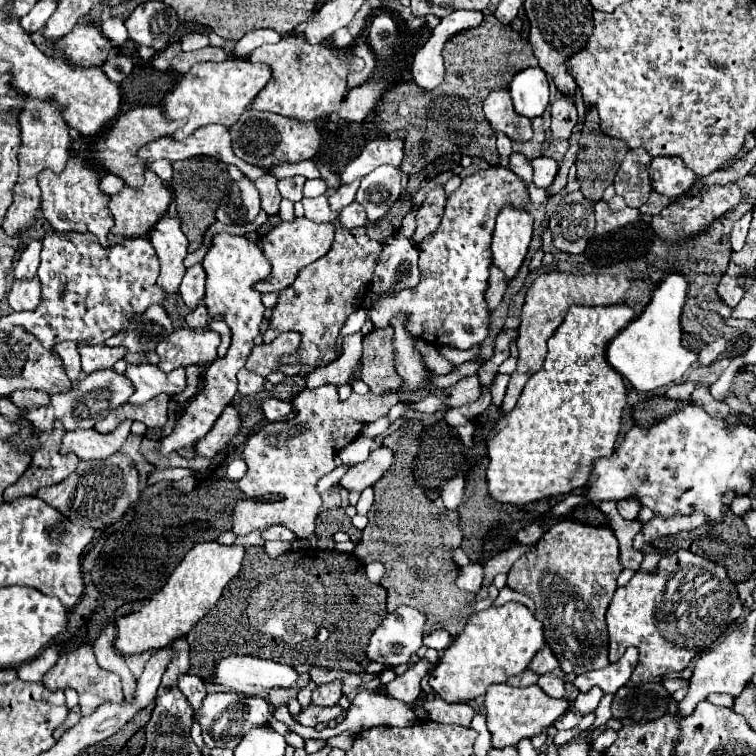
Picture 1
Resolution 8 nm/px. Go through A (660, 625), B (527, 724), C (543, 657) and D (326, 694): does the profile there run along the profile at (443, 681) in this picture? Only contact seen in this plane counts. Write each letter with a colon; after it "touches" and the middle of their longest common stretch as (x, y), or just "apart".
A: apart
B: touches (493, 684)
C: touches (534, 655)
D: apart

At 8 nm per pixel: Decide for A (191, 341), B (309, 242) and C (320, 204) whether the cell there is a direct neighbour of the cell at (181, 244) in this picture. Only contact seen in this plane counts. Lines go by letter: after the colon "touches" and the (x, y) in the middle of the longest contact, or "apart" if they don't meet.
A: apart
B: apart
C: apart

